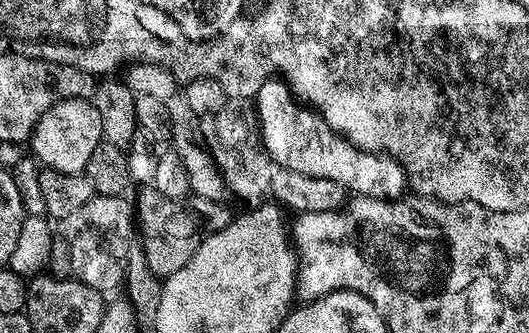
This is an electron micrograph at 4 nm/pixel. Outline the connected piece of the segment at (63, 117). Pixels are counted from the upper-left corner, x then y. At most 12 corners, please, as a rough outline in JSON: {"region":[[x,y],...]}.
{"region":[[92,102],[51,105],[29,136],[42,168],[80,175],[103,142]]}

